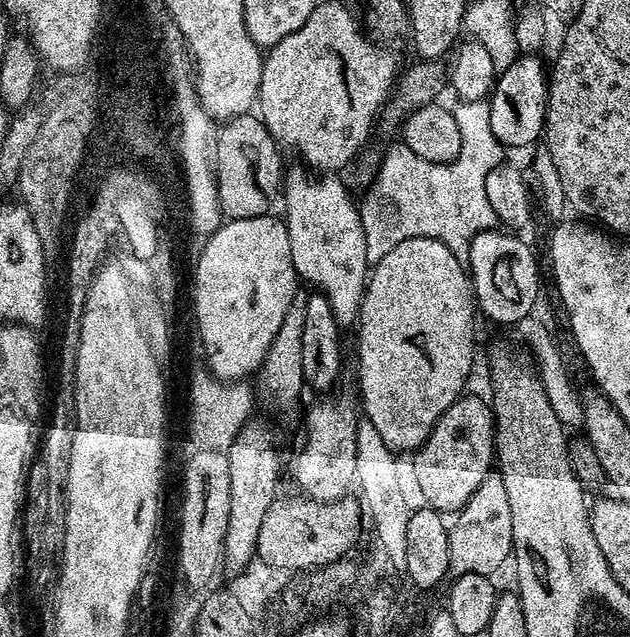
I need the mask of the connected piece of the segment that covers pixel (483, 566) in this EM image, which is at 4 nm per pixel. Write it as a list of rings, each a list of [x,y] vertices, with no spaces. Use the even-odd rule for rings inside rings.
[[[490,473],[477,490],[472,493],[470,500],[463,505],[461,511],[456,512],[454,523],[448,524],[449,548],[449,575],[456,577],[463,573],[479,573],[480,575],[496,576],[496,571],[504,565],[513,554],[513,534],[511,533],[511,505],[507,502],[507,488],[503,485],[500,473]]]

